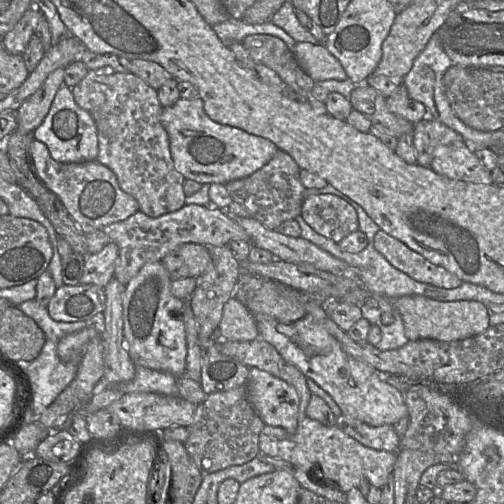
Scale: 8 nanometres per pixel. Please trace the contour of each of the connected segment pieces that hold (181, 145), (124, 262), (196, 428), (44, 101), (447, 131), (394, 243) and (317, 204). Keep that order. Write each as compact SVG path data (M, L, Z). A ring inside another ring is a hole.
M199 97L180 98L175 104L163 107L161 123L168 133L175 169L185 179L200 184L225 185L246 178L266 165L278 151L277 146L266 138L211 120Z
M189 204L175 212L151 218L139 210L123 221L105 226L101 230L119 248L114 277L126 286L145 264L161 261L182 244L217 247L229 245L235 240L251 241L248 233L225 211L212 205Z
M243 385L209 394L206 400L198 405L194 423L188 427L189 437L184 445L200 471L203 474L209 474L230 466L245 464L258 457L260 455L259 436L265 425L248 400L247 387Z
M58 68L50 73L42 86L14 112L17 120L16 131L33 133L43 122L57 91L65 86L64 70L65 68Z
M430 118L414 124L413 145L417 155L417 164L430 167L435 152L439 148L465 144L464 138L443 123Z
M381 229L375 234L374 247L393 267L418 282L444 289L454 289L463 283L454 274L431 263Z
M333 194L306 197L302 203L301 216L318 234L336 243L359 230L356 210Z

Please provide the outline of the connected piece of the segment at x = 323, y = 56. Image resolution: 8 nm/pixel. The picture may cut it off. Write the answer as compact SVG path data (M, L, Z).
M296 42L291 50L301 68L316 83L325 80L344 81L348 79L340 62L323 44Z

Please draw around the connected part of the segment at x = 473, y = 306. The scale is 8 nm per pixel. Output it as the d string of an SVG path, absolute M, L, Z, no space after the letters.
M406 295L393 300L410 341L433 339L444 342L462 340L483 333L490 327L486 306L474 300L438 301L422 295Z

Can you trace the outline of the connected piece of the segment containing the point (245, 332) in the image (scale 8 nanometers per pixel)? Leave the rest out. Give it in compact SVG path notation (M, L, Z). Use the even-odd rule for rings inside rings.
M234 296L224 305L219 330L223 341L252 341L259 338L255 316Z

